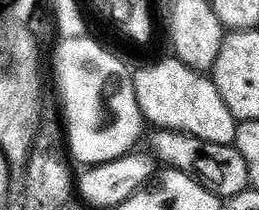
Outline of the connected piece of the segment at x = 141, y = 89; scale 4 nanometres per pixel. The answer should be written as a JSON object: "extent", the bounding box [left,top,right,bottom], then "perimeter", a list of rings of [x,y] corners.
{"extent":[134,58,240,146],"perimeter":[[[168,58],[168,62],[134,71],[136,96],[144,119],[159,130],[179,131],[213,144],[233,146],[240,123],[233,112],[229,112],[225,100],[221,100],[221,92],[217,92],[214,81],[200,71],[189,69],[178,58]]]}

